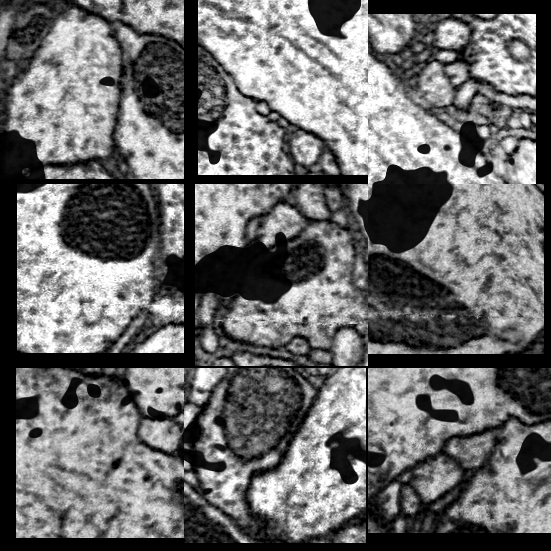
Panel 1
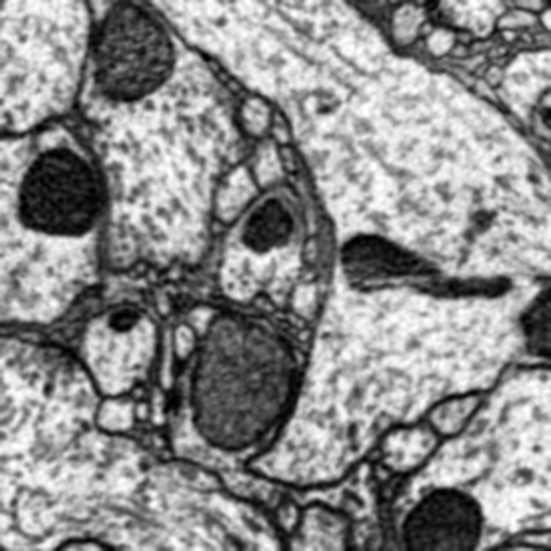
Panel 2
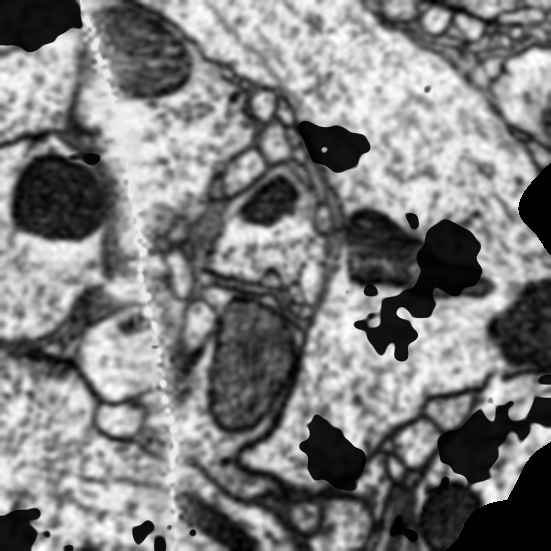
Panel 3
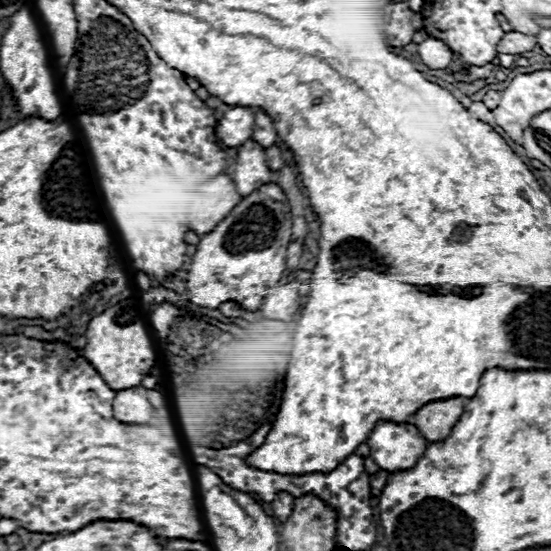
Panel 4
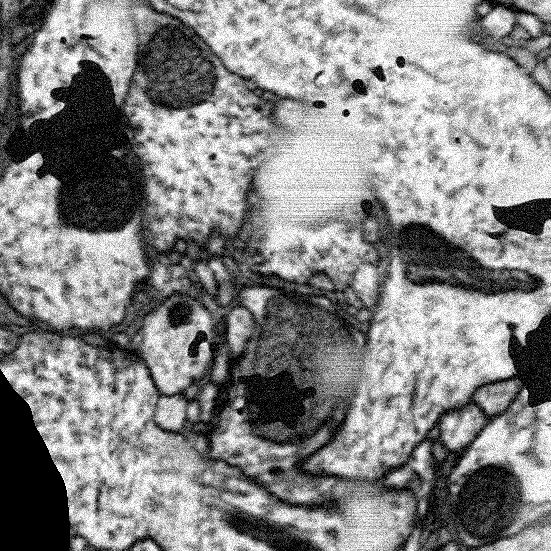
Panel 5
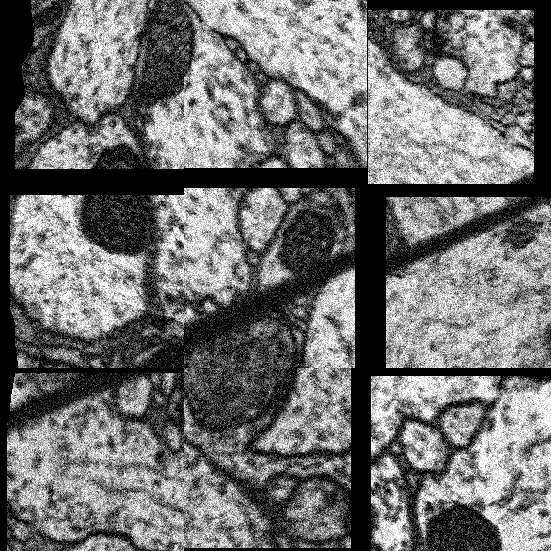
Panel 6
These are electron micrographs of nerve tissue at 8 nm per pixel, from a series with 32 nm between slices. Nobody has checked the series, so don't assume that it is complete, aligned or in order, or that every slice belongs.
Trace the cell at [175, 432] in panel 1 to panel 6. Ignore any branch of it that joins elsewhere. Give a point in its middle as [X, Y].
[135, 395]

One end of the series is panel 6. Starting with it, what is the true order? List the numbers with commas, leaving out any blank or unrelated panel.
6, 4, 2, 5, 3, 1

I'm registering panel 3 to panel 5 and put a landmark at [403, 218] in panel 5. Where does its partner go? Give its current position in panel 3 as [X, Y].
[356, 207]

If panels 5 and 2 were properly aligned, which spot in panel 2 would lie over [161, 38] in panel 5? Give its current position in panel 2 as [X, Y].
[114, 14]

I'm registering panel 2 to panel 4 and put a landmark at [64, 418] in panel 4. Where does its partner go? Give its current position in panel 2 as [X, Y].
[48, 429]

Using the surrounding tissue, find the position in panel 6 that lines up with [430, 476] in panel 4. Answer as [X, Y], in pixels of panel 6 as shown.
[459, 484]

